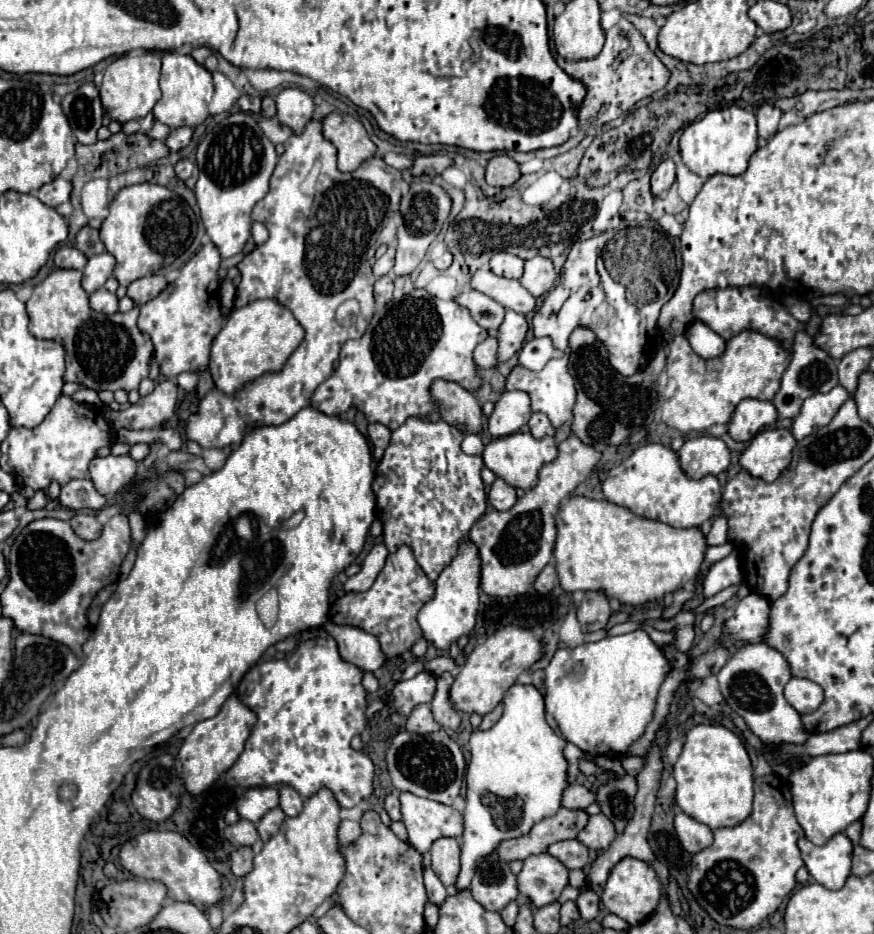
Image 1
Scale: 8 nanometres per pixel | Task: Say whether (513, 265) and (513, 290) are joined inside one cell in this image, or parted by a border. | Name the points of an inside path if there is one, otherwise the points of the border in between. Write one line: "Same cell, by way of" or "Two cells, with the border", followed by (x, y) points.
Two cells, with the border (488, 264), (489, 269), (498, 276), (503, 276), (504, 278), (509, 279), (519, 279)

